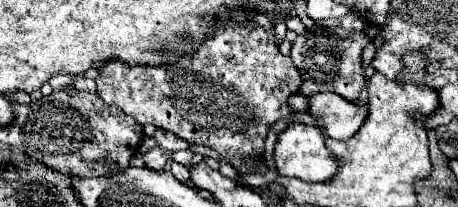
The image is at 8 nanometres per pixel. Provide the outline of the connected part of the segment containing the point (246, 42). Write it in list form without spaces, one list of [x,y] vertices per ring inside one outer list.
[[[227,18],[213,21],[218,27],[214,27],[214,31],[204,39],[204,45],[200,45],[192,57],[182,55],[174,63],[162,65],[126,65],[118,59],[106,61],[98,69],[98,95],[106,103],[122,107],[140,125],[152,123],[188,143],[206,145],[226,159],[238,175],[250,175],[256,165],[264,165],[264,141],[270,127],[292,113],[288,97],[298,93],[302,77],[292,59],[280,53],[274,31],[266,31],[256,21],[248,21],[248,25],[237,25]]]

